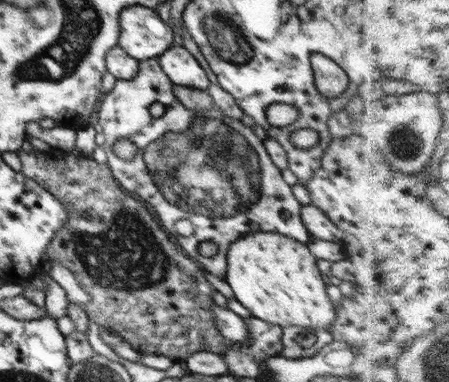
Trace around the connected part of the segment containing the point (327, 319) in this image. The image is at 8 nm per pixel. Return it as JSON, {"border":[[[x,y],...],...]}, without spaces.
{"border":[[[254,232],[237,239],[227,251],[227,275],[224,281],[233,289],[235,299],[247,308],[253,317],[269,324],[276,324],[282,328],[300,326],[307,332],[330,332],[334,328],[337,307],[329,300],[327,285],[317,268],[317,259],[313,257],[308,246],[287,236],[276,232]]]}

